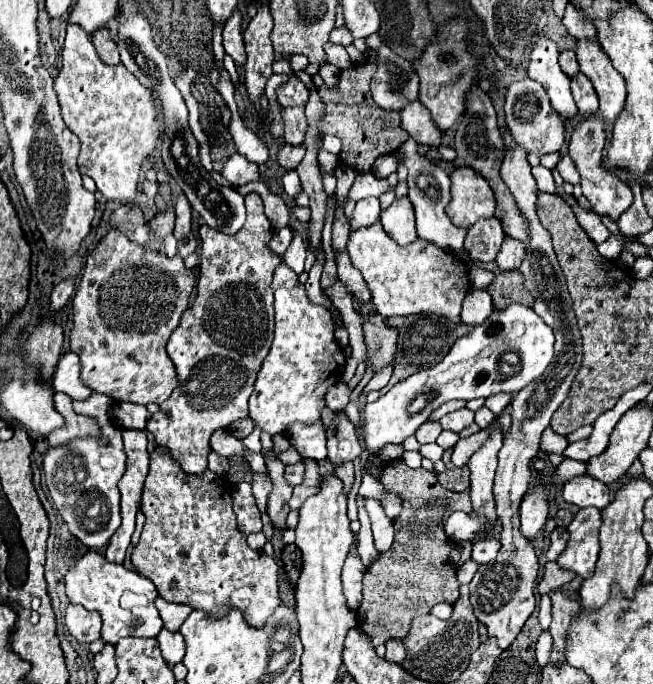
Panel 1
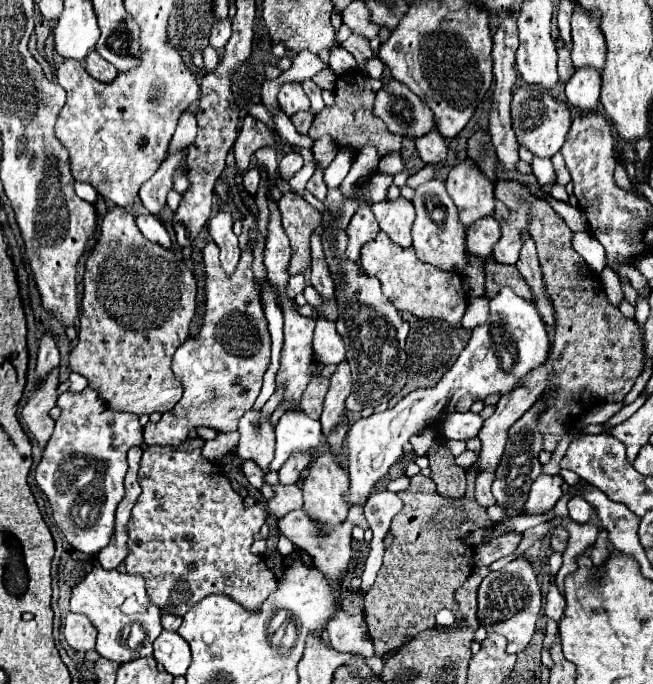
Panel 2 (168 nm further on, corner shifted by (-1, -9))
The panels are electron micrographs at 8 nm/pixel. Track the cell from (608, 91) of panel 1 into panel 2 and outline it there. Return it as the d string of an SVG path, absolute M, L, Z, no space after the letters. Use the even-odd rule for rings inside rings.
M578 4L572 14L572 62L574 68L596 68L602 72L606 60L606 40L598 28L598 16L584 12Z

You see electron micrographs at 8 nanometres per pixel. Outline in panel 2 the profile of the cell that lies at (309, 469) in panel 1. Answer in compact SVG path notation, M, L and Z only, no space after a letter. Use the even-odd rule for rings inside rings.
M186 440L178 448L170 446L148 446L142 456L138 482L142 486L142 494L132 508L132 518L128 522L130 534L130 552L124 560L128 574L140 574L146 580L146 590L150 600L168 614L184 616L194 604L210 594L224 594L236 600L240 606L250 612L258 612L260 604L276 592L276 576L266 566L260 556L250 552L254 542L254 532L264 524L266 514L284 516L292 510L302 508L302 490L300 486L282 486L276 484L276 496L268 500L264 506L256 504L246 508L242 504L242 496L232 490L230 482L218 472L218 466L208 462L200 450L204 440Z

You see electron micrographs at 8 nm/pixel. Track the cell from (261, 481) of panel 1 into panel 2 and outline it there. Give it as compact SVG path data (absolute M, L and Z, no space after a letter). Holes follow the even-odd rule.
M246 460L244 462L244 466L242 466L242 470L244 470L244 476L248 478L248 482L254 486L254 488L262 488L262 484L264 484L264 472L260 470L260 468L256 468L256 464L254 462L250 462L250 460Z

